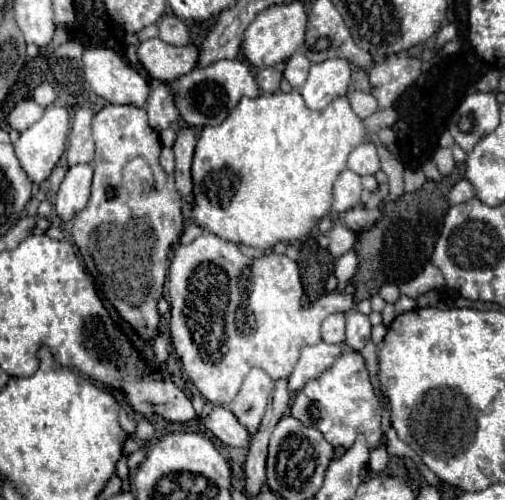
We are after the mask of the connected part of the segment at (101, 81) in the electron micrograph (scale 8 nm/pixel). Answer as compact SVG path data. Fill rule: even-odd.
M97 47L97 49L85 49L83 53L83 75L85 81L89 83L91 91L103 99L107 99L109 103L117 103L117 105L137 105L143 107L147 101L147 93L149 93L149 85L145 83L145 79L131 69L113 49L109 47Z

